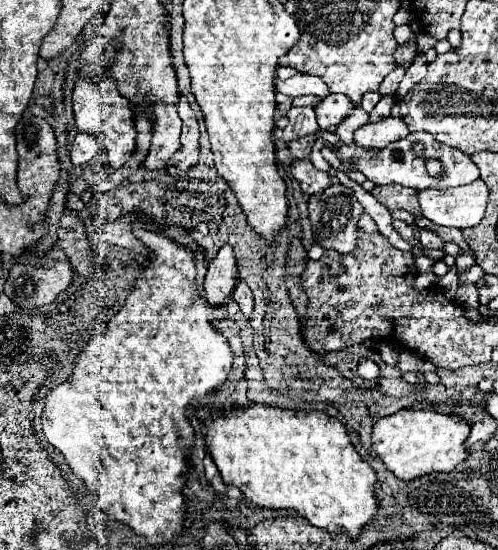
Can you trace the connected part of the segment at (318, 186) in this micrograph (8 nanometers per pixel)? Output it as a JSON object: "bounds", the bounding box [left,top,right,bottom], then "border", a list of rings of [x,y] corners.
{"bounds":[290,158,332,194],"border":[[[310,158],[294,160],[290,164],[290,172],[300,182],[304,194],[322,194],[332,184],[332,178],[328,176],[328,172],[314,168]]]}

